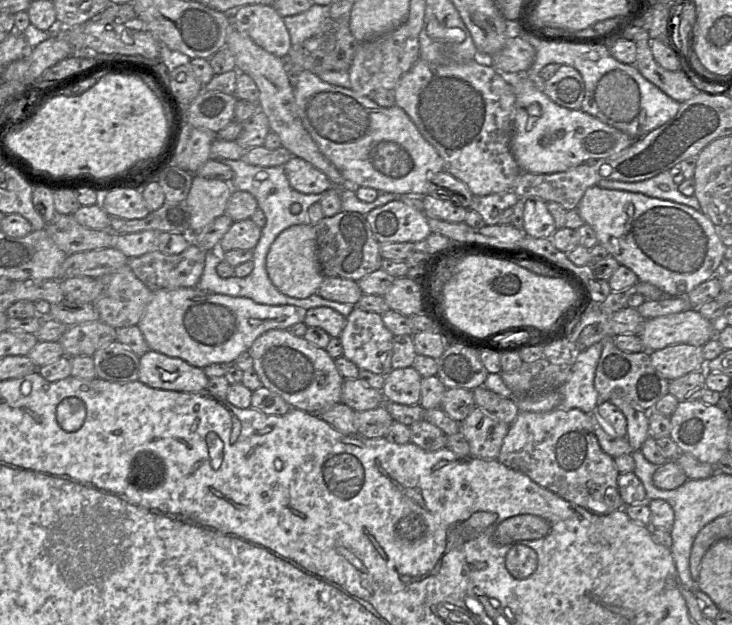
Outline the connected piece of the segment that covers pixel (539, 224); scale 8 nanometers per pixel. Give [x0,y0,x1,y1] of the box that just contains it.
[523,197,557,238]

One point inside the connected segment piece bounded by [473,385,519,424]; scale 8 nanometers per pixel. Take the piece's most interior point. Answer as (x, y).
(504, 409)

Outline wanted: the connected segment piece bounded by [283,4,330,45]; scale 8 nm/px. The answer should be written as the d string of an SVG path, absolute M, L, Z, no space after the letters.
M312 4L305 12L283 17L291 45L298 45L317 33L321 23L328 16L329 10L329 5Z

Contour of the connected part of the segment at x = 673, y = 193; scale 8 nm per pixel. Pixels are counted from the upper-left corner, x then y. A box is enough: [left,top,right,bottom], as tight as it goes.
[597,171,701,211]

